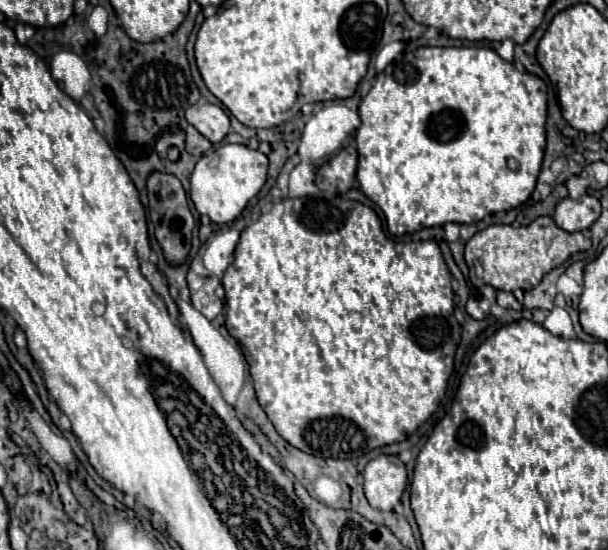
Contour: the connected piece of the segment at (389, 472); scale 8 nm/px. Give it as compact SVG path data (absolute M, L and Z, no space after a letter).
M380 455L364 469L364 493L374 509L392 511L400 503L406 483L406 465L396 455Z

